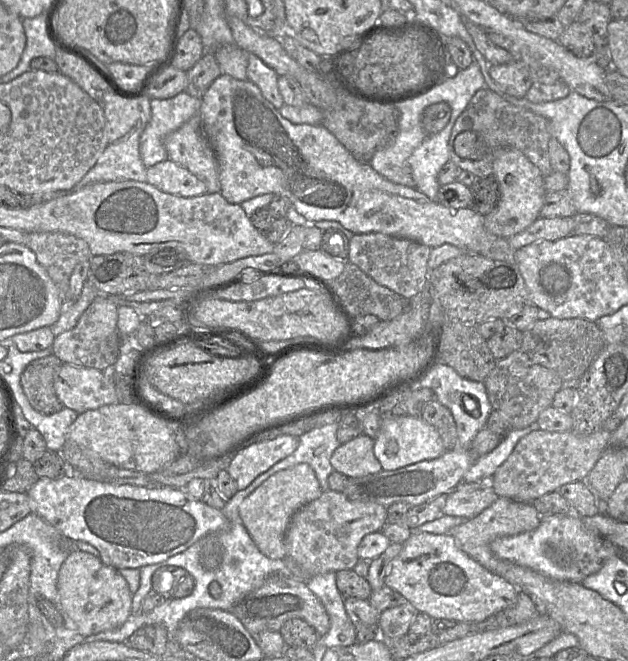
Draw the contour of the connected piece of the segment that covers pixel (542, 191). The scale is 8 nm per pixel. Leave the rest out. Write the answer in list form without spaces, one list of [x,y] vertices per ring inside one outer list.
[[[504,148],[496,153],[492,175],[500,188],[500,199],[495,209],[484,216],[484,227],[488,233],[509,238],[530,226],[539,216],[547,190],[545,176],[521,151]]]

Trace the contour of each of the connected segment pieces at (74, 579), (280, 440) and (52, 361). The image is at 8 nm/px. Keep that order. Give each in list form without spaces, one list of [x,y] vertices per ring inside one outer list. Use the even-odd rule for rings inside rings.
[[[73,549],[58,576],[58,604],[63,613],[71,621],[71,627],[76,629],[86,639],[107,630],[120,627],[132,614],[133,594],[125,578],[114,567],[104,564],[100,558],[92,554]]]
[[[280,435],[271,440],[254,442],[231,457],[227,471],[238,490],[246,489],[256,477],[291,455],[298,447],[298,438]]]
[[[54,355],[36,359],[23,370],[21,386],[30,405],[42,414],[53,414],[64,405],[54,390],[54,378],[62,361]]]

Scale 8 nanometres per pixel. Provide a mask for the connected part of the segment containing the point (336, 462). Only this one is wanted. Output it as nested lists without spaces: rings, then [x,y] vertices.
[[[364,433],[340,444],[331,456],[333,470],[358,478],[380,472],[382,466],[374,454],[374,439]]]

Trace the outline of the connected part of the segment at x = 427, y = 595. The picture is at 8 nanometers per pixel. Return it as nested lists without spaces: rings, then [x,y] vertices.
[[[413,531],[411,537],[403,544],[401,552],[393,559],[390,568],[385,576],[385,585],[400,593],[417,612],[428,614],[433,619],[448,619],[455,621],[456,623],[479,623],[487,618],[499,613],[500,611],[512,606],[519,594],[519,589],[506,581],[502,577],[494,574],[486,569],[480,563],[471,558],[466,552],[464,552],[458,545],[456,540],[449,534],[432,534],[428,532]]]

